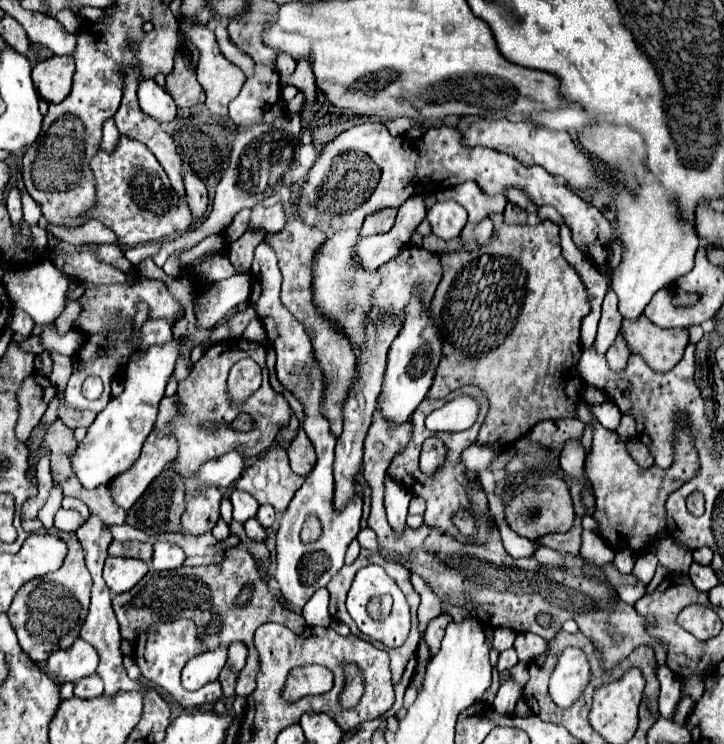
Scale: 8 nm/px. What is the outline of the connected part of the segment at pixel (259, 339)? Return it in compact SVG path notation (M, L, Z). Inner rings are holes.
M252 319L244 331L244 337L250 339L250 341L256 341L256 343L266 343L266 331L260 323L260 319Z

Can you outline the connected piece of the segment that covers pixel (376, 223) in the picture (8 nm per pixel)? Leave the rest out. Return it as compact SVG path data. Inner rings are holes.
M384 209L384 211L368 215L362 229L360 229L360 235L370 237L370 235L378 235L378 233L388 233L392 229L392 225L394 225L396 211L398 209Z

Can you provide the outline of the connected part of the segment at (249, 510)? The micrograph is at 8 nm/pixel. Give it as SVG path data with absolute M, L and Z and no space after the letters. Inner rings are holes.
M234 489L230 501L234 505L234 521L238 521L238 523L246 523L248 519L252 519L260 507L258 501L250 493L244 493L238 489Z

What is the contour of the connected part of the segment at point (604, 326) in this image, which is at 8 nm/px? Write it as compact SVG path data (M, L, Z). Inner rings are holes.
M608 289L598 323L598 337L596 337L596 343L594 343L598 353L606 353L608 347L614 343L614 339L620 331L620 323L622 323L622 315L618 313L617 295L612 289Z

